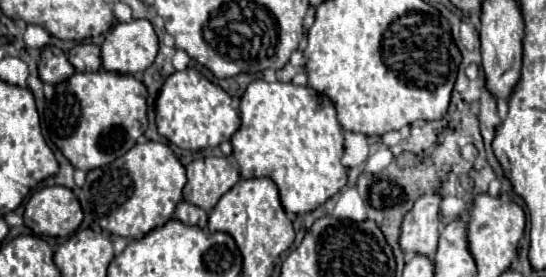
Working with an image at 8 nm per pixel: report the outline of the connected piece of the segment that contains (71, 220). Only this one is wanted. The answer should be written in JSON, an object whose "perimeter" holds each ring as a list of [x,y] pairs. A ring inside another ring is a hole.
{"perimeter":[[[42,187],[28,199],[24,223],[42,237],[70,237],[82,223],[82,207],[68,187]]]}

